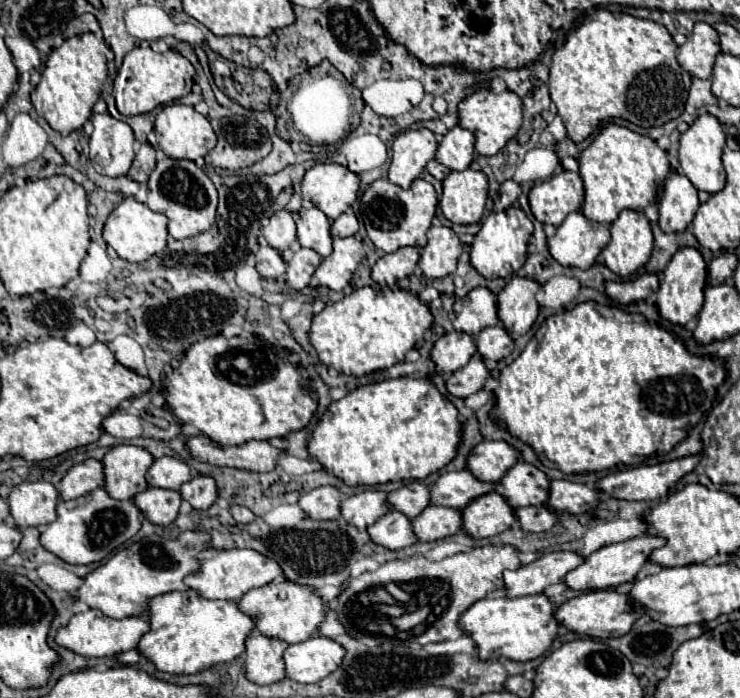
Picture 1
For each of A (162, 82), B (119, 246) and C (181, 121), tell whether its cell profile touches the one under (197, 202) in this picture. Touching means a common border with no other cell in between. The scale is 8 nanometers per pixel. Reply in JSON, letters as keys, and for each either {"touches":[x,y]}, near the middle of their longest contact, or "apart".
{"A":"apart","B":{"touches":[160,213]},"C":{"touches":[173,157]}}

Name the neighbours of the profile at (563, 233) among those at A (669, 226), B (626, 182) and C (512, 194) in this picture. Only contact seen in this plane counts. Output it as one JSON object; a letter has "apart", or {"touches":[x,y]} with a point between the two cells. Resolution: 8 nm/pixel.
{"A":"apart","B":{"touches":[591,219]},"C":"apart"}

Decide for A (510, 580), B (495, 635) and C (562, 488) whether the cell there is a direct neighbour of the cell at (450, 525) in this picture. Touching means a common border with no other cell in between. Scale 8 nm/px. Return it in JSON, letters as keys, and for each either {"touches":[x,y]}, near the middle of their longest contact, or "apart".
{"A":"apart","B":"apart","C":"apart"}

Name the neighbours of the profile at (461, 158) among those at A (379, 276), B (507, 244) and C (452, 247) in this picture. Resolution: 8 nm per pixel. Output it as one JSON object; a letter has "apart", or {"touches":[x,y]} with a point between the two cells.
{"A":"apart","B":"apart","C":"apart"}

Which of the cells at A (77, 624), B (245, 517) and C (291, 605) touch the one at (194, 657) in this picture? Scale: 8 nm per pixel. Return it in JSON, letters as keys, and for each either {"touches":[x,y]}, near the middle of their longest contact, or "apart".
{"A":{"touches":[143,633]},"B":"apart","C":{"touches":[246,615]}}

